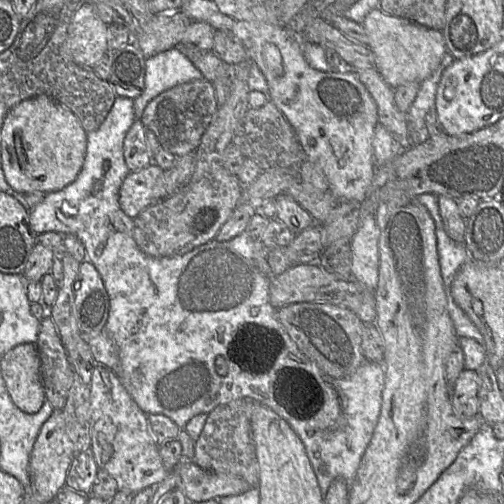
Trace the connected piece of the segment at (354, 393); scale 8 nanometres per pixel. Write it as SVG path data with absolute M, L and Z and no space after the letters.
M117 96L101 126L97 130L87 133L86 155L77 178L63 189L45 194L44 199L40 203L28 209L31 229L36 235L45 232L57 232L60 234L71 233L76 235L85 247L86 259L92 262L100 273L109 296L109 315L103 330L115 341L119 349L120 370L116 372L116 375L144 413L147 415L163 414L182 429L179 433L178 440L182 444L182 457L184 460L193 460L196 443L183 429L187 422L198 414L209 414L219 405L246 397L252 398L254 401L273 410L284 419L299 436L316 475L323 497L326 495L331 482L336 478L343 479L350 487L350 484L356 476L362 456L372 438L380 415L382 390L385 380L383 364L365 360L352 375L337 379L324 373L298 349L296 343L291 339L281 324L277 315L277 309L273 307L270 302L270 279L260 271L255 258L255 243L260 241L259 238L254 238L248 233L243 232L228 241L213 239L206 244L178 256L151 257L143 253L133 238L133 218L127 216L119 205L120 186L130 172L124 159L124 139L135 121L134 101L130 98Z

